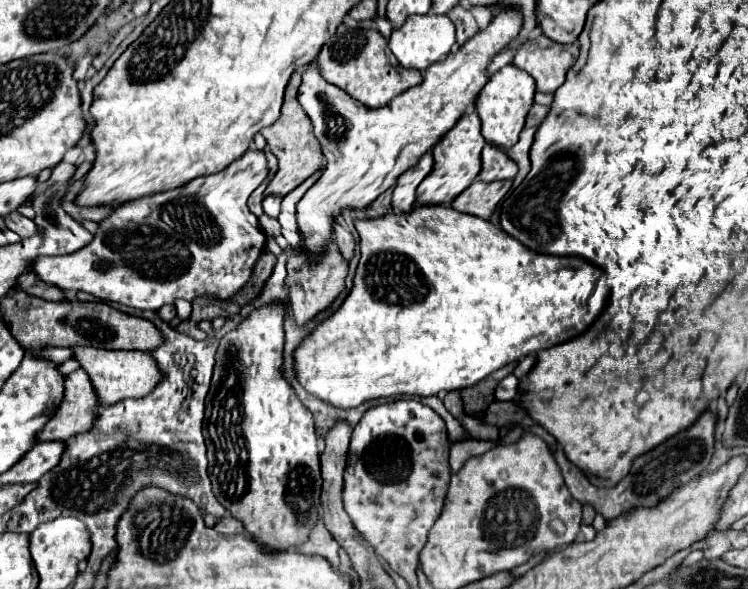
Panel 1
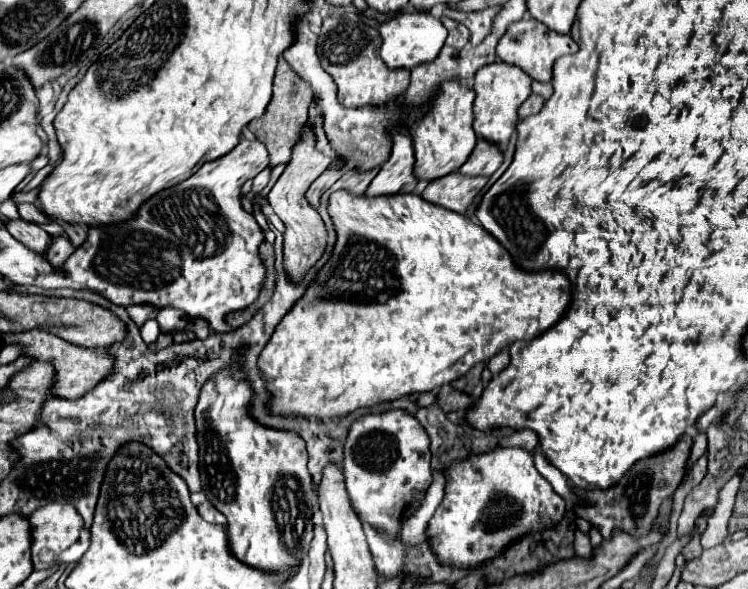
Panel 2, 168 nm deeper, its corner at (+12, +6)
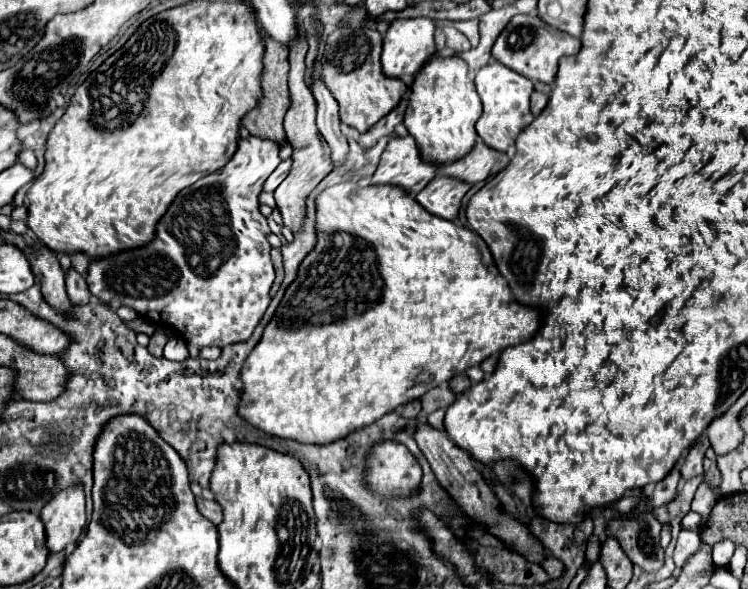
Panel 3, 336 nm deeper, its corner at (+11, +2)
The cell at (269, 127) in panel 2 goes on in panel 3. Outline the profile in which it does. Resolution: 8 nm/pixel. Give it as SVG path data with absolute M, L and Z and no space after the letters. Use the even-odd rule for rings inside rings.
M263 28L261 36L265 42L265 58L263 58L263 74L261 74L261 98L259 98L259 106L251 112L247 112L241 120L241 124L251 132L251 134L259 134L265 136L269 140L275 142L285 142L285 132L283 132L283 118L285 112L289 110L289 86L287 86L287 76L289 76L289 60L287 60L287 52L285 46L277 46L277 42L273 42L273 38L269 38L269 34L265 34Z

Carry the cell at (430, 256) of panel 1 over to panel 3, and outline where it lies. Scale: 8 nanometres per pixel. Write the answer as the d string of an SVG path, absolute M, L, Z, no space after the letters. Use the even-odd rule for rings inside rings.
M341 182L331 188L325 188L315 198L315 204L317 204L317 210L315 210L317 244L299 264L297 278L285 290L281 304L277 306L273 318L263 330L261 342L257 342L257 346L253 348L253 354L249 354L249 358L245 360L245 366L241 368L243 390L241 390L241 402L239 402L239 416L247 418L251 426L263 430L265 434L285 438L285 440L295 440L301 444L317 444L317 446L337 442L337 438L345 438L345 434L377 422L377 418L385 416L389 410L395 410L397 406L403 406L411 400L421 398L427 390L435 388L441 382L451 380L455 374L481 364L491 354L501 352L509 346L527 342L539 330L541 314L535 308L519 306L513 300L511 290L505 278L497 272L493 256L487 244L481 240L481 236L477 236L471 230L459 228L449 220L429 214L403 188L391 186L391 184L357 188L357 182ZM423 374L429 376L427 382L419 380Z

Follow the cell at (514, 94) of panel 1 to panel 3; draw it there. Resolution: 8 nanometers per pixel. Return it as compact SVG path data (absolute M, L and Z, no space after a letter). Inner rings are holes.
M491 62L489 66L483 66L475 74L475 88L483 102L483 112L475 124L475 130L487 146L505 152L515 142L517 134L533 122L533 114L529 108L529 96L533 92L533 82L513 72L511 68L503 66L501 62Z

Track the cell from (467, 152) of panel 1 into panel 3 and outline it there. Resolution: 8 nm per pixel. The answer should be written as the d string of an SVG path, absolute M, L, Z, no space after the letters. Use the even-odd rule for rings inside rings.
M439 52L429 58L427 66L419 70L411 84L409 106L405 112L405 126L417 140L421 156L435 164L455 162L463 158L477 142L475 122L481 116L481 98L465 62L457 56L441 56Z

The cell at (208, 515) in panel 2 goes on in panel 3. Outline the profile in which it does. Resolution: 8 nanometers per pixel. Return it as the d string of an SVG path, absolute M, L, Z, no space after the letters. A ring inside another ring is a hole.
M197 498L197 508L199 508L199 512L207 518L207 520L211 520L213 524L219 524L221 522L221 506L213 500L213 498Z

